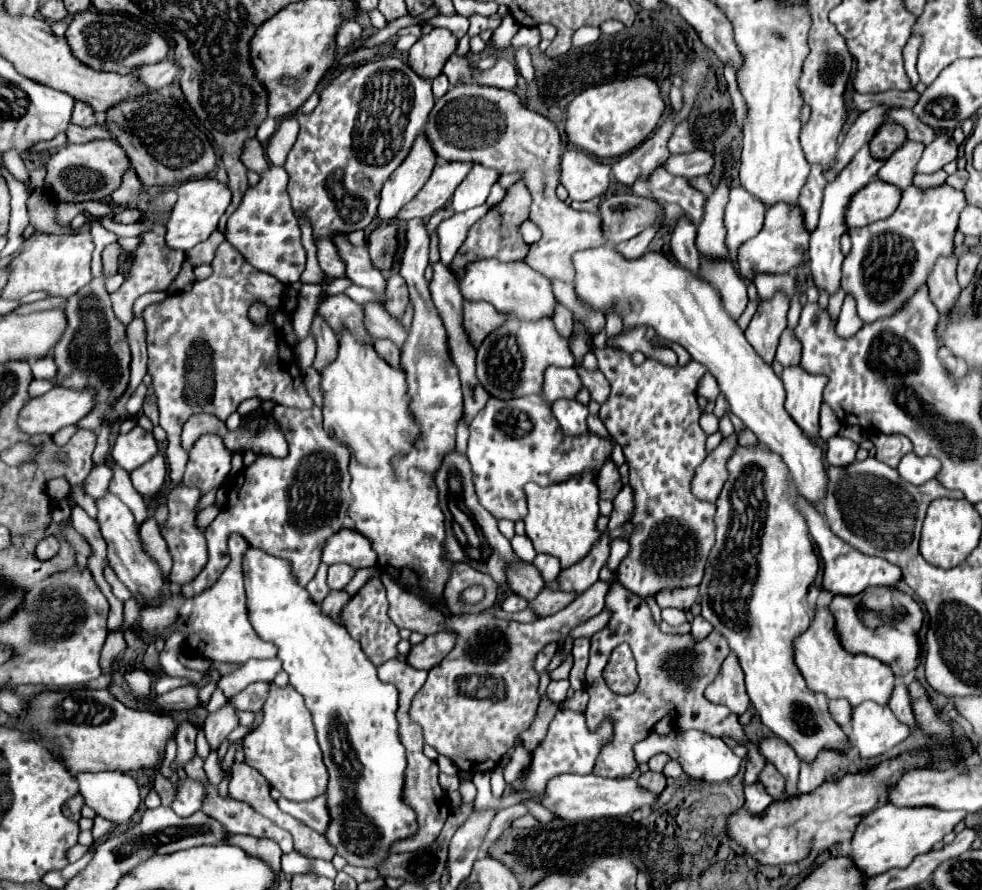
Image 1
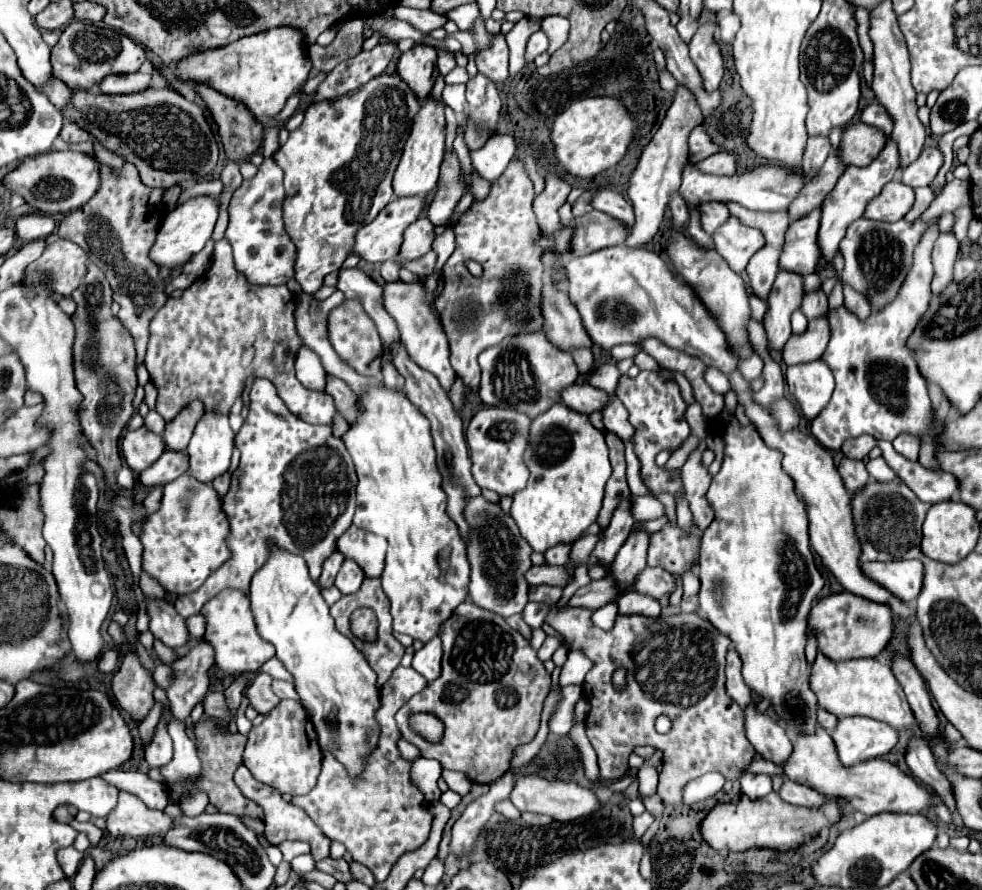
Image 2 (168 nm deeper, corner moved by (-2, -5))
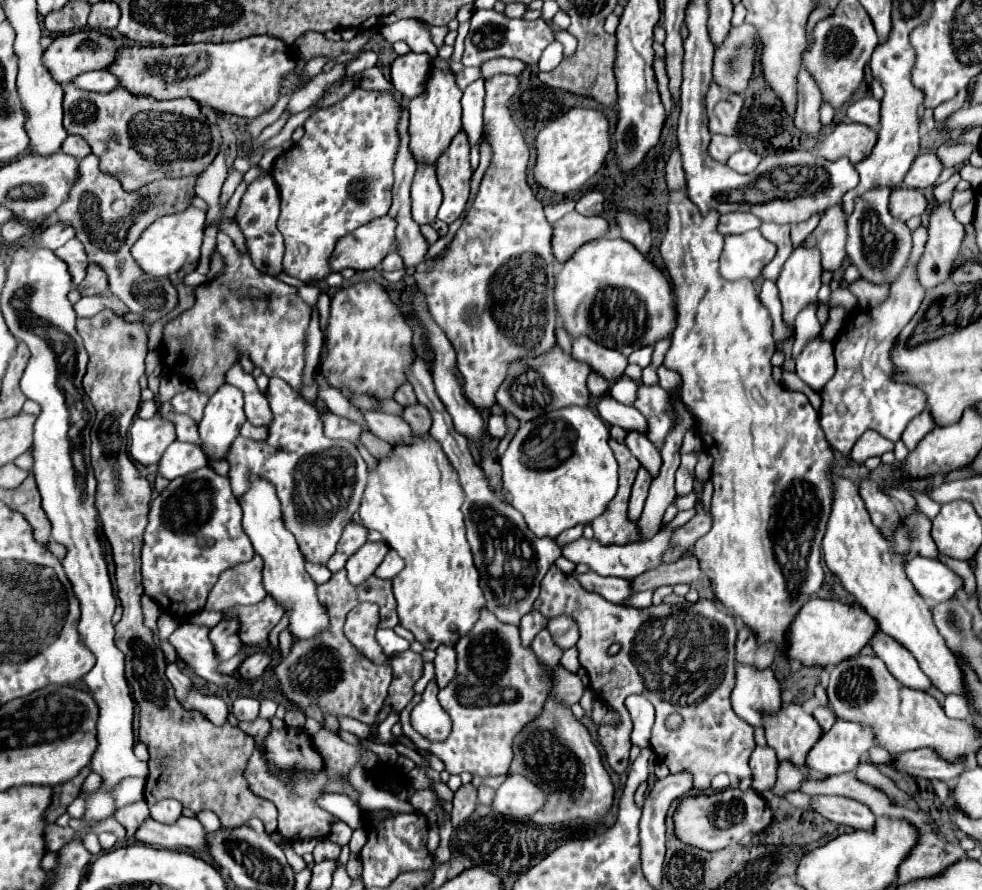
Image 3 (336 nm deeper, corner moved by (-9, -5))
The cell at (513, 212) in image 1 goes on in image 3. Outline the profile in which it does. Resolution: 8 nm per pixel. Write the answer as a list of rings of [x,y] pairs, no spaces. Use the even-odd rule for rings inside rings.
[[[494,75],[492,79],[486,79],[486,97],[484,97],[484,141],[492,147],[492,161],[480,181],[480,189],[476,195],[476,201],[472,205],[472,209],[468,211],[462,227],[456,231],[454,239],[444,247],[444,251],[438,253],[438,257],[428,259],[424,263],[420,263],[414,271],[414,279],[416,279],[416,287],[424,293],[428,309],[432,319],[436,321],[436,325],[440,325],[440,329],[446,333],[448,341],[452,343],[454,351],[456,351],[456,367],[462,375],[462,389],[464,395],[468,397],[468,401],[478,407],[478,409],[490,409],[492,405],[496,405],[496,391],[498,387],[504,383],[506,373],[508,373],[508,365],[518,361],[518,359],[526,359],[526,357],[538,357],[544,355],[548,351],[552,351],[556,347],[556,307],[554,307],[554,257],[552,257],[552,225],[546,221],[544,217],[544,205],[534,197],[532,189],[526,183],[526,167],[528,167],[528,147],[524,143],[524,135],[522,131],[516,127],[516,123],[512,121],[512,115],[506,107],[506,103],[510,101],[510,97],[518,91],[518,77],[514,75]]]

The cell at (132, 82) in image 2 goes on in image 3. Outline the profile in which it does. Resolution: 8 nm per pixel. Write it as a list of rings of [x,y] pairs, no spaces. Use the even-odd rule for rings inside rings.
[[[88,71],[88,73],[80,73],[78,77],[72,79],[72,83],[78,89],[96,91],[96,93],[108,93],[108,91],[112,91],[112,89],[118,87],[116,77],[112,77],[112,73],[108,73],[108,71]]]

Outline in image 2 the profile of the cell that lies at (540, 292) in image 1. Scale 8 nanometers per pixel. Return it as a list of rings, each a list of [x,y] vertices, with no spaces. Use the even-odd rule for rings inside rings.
[[[545,283],[541,291],[541,315],[547,339],[559,349],[571,351],[573,347],[591,347],[589,335],[567,291],[557,289],[553,283]]]

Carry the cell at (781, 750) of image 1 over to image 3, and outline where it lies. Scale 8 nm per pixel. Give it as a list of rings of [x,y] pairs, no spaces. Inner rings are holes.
[[[736,661],[736,683],[732,689],[734,711],[754,727],[762,725],[762,711],[774,713],[780,705],[780,683],[774,671]]]

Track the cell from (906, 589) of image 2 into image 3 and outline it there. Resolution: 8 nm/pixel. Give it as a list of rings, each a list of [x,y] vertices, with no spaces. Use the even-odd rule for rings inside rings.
[[[912,557],[904,565],[908,579],[916,587],[916,591],[924,597],[924,601],[934,607],[938,603],[950,601],[958,589],[962,589],[964,581],[938,559],[928,557]]]

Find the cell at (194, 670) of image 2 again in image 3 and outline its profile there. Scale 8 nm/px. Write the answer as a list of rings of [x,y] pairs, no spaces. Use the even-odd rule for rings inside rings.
[[[224,617],[214,629],[210,629],[216,653],[220,653],[220,661],[232,659],[240,651],[242,643],[238,631],[240,631],[240,621],[236,621],[236,617]]]

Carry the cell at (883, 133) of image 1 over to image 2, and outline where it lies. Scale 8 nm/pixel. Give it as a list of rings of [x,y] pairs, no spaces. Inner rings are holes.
[[[857,123],[843,131],[841,151],[845,153],[845,161],[849,161],[851,165],[865,167],[883,151],[885,143],[887,135],[881,129]]]

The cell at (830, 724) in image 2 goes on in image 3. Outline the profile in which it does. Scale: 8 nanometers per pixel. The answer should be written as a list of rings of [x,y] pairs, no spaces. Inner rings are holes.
[[[816,707],[812,715],[814,715],[814,719],[820,723],[822,731],[828,731],[828,729],[834,725],[834,721],[836,721],[832,709],[828,709],[828,707]]]

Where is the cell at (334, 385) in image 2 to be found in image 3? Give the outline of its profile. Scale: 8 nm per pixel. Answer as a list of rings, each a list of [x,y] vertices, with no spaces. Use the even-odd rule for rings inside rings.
[[[366,411],[364,413],[366,425],[370,427],[370,431],[388,441],[390,445],[412,445],[414,437],[412,437],[412,429],[410,425],[396,415],[388,415],[388,413],[376,413],[376,411]]]

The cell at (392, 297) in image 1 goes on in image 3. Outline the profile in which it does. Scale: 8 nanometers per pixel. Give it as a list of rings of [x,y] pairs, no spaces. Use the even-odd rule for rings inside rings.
[[[388,253],[382,261],[382,269],[384,271],[394,271],[394,269],[402,269],[402,257],[398,253]]]

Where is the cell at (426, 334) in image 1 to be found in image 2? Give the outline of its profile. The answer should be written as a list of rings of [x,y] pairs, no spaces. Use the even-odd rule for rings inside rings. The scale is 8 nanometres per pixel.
[[[419,217],[417,223],[409,225],[403,233],[403,245],[399,255],[395,257],[397,265],[409,263],[409,261],[417,261],[421,259],[425,253],[431,251],[431,243],[435,239],[433,233],[433,225],[427,217]]]

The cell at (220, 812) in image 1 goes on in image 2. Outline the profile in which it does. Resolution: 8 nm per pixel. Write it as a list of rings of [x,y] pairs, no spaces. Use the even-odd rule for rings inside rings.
[[[283,841],[283,843],[279,843],[279,849],[283,853],[283,861],[291,861],[293,857],[297,857],[301,853],[309,853],[309,845],[305,845],[301,841]]]

